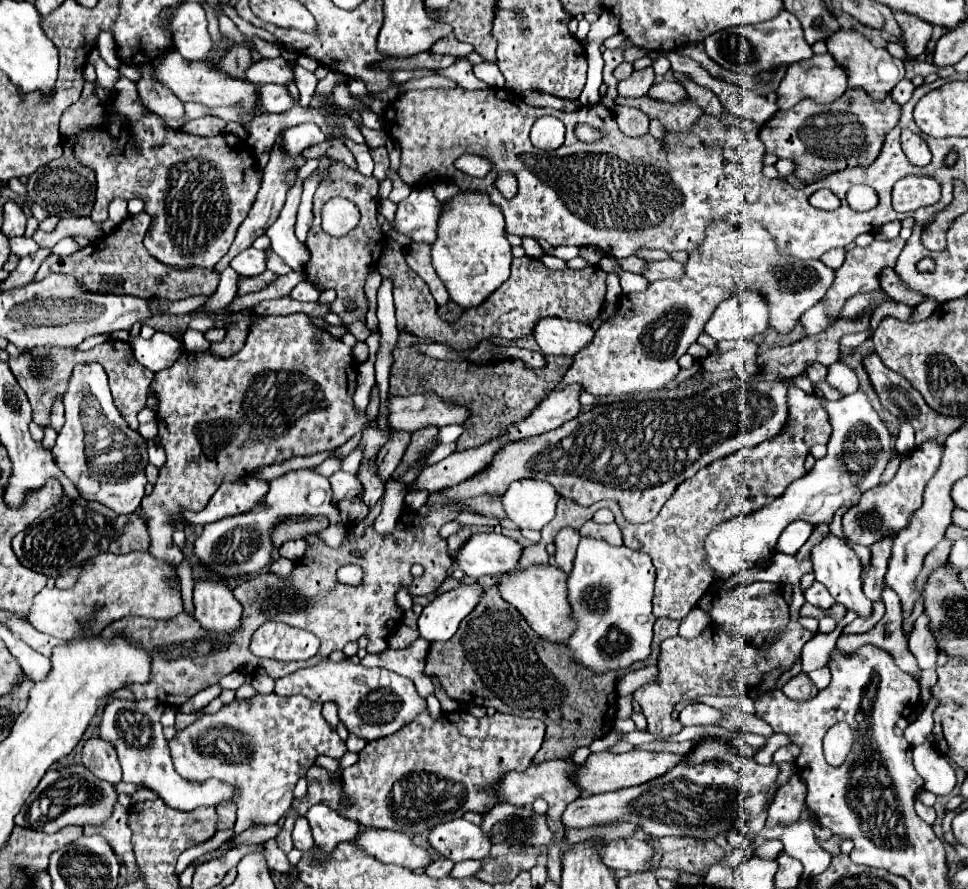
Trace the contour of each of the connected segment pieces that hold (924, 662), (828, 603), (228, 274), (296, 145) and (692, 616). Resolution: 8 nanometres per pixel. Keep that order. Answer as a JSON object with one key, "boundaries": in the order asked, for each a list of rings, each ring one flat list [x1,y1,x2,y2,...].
{"boundaries":[[[921,614,915,620,915,632,911,636,911,654,917,658,921,670,935,668,937,660,937,640,931,632,931,622,927,614]],[[817,582,805,592,805,600,807,600,809,604,821,608,821,610,829,610,829,608,835,604,835,600,833,600,833,596,827,592,827,588,823,588,823,584,819,586]],[[231,267,221,272,221,280,219,286,215,290,215,294,211,294,211,298,203,307,203,312,212,314,219,308,225,308,233,302,233,298,237,296,237,274,231,270]],[[299,124,299,126,287,128,283,132,283,136,285,136,283,150,291,158,299,156,309,146,315,146,315,144,319,144,319,142,325,140,325,134,323,134,317,124]],[[697,604,697,606,687,614,687,618,681,622,679,634,681,634,683,638,695,638,695,636,699,636,699,632,705,630,707,624,711,624,711,618,709,618,709,614]]]}

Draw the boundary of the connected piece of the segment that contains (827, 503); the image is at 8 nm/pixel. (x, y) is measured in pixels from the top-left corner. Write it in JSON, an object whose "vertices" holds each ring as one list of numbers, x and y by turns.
{"vertices":[[857,390,855,394,851,394,851,400,829,402,823,398,823,404,833,426,833,434,827,444,827,456,817,460,809,474,795,480,769,506,715,524,711,532,705,536,703,560,715,572,715,582,707,590,709,594,719,590,719,586,727,582,731,576,745,572,755,564,767,560,775,552,779,534,791,522,805,520,815,526,829,524,837,508,841,508,843,504,857,504,863,492,879,484,879,478,891,454,891,432,881,422,877,412,871,408,867,394,863,390]]}

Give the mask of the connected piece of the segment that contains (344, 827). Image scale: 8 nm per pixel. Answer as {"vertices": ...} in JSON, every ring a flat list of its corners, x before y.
{"vertices":[[315,804,315,808,307,812,307,820,313,830,315,846,321,854,327,852,327,856,331,856,337,844,355,842,359,836,359,824,355,820,343,818,323,804]]}

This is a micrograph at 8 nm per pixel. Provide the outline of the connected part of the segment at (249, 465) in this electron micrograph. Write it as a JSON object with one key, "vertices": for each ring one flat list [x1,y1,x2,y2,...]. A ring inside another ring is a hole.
{"vertices":[[305,314,257,318,249,330,245,346,229,358,213,356,209,350,183,350,171,368,155,374,153,386,159,398,157,422,159,438,167,452,167,464,159,472,153,492,143,498,141,510,149,518,149,554,171,562,173,568,183,560,181,548,171,540,175,514,181,514,183,508,201,512,223,480,249,476,257,468,281,464,293,456,335,450,355,436,367,422,367,416,359,416,353,404,357,364,351,356,351,348,341,340,325,336],[315,338,321,338,321,344,317,344]]}

